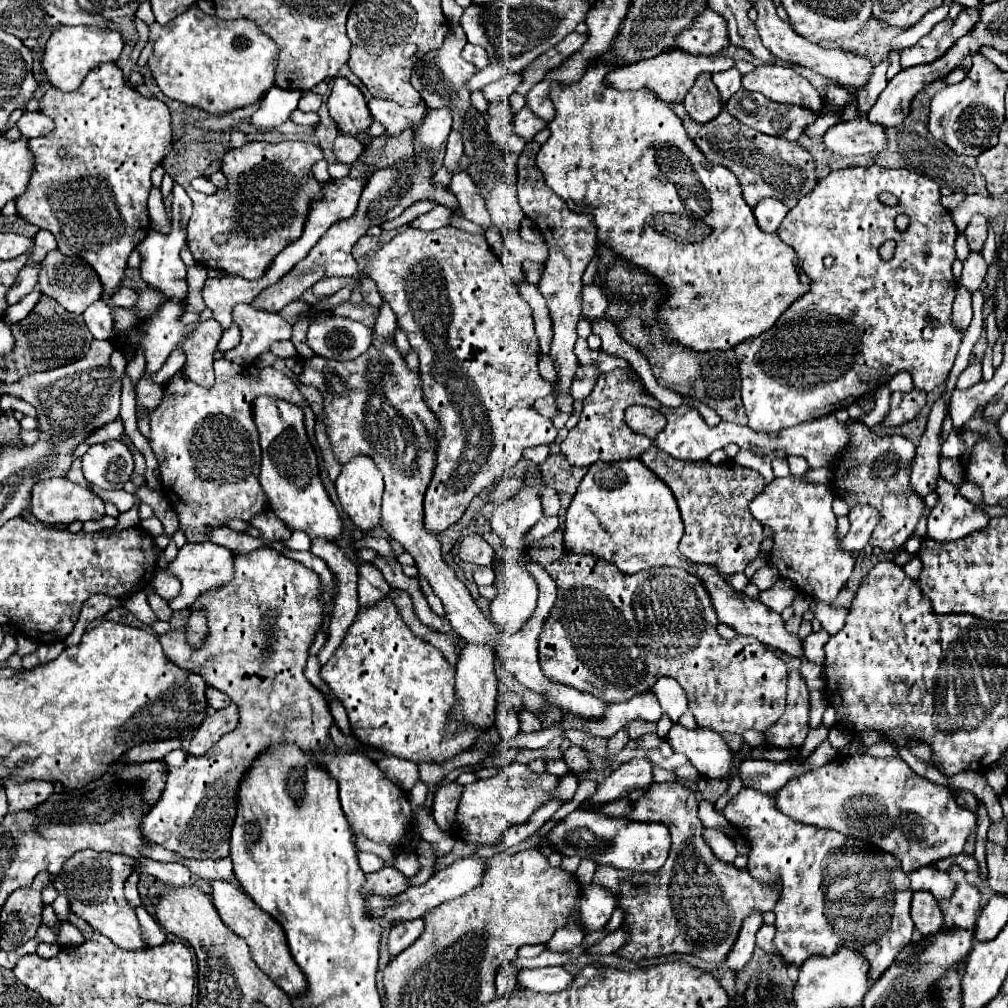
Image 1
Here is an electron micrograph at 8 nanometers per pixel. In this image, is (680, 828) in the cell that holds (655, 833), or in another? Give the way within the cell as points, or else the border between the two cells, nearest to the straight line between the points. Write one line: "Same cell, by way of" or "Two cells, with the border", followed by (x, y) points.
Two cells, with the border (597, 866), (610, 866), (620, 871), (636, 873), (657, 873), (664, 866), (670, 854), (672, 844), (668, 826), (661, 821), (634, 821), (629, 817)

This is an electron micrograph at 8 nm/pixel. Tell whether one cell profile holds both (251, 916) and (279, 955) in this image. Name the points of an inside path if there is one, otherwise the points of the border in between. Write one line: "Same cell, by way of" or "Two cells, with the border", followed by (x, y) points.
Same cell, by way of (269, 945), (274, 953)

